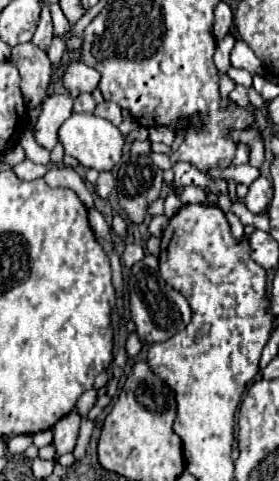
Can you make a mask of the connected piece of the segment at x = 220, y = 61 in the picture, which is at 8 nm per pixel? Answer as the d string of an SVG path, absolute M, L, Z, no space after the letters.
M227 34L219 44L217 44L217 50L215 50L215 66L219 68L219 72L227 72L229 66L231 66L231 60L229 60L229 52L235 44L235 36L233 34Z

